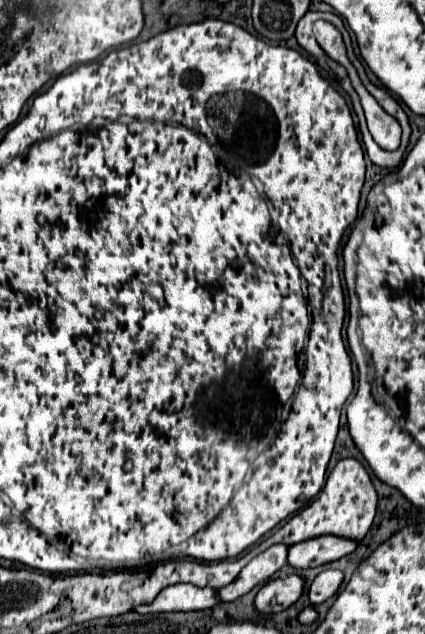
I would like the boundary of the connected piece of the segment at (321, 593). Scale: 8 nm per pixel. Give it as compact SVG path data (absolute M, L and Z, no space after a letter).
M339 570L321 572L309 586L309 602L311 604L325 602L327 598L331 598L337 592L341 582L343 582L343 572L339 572Z

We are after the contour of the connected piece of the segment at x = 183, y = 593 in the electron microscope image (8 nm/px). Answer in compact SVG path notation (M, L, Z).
M173 584L159 592L159 596L151 604L141 604L135 608L139 614L147 612L189 612L189 610L205 610L213 608L219 600L215 598L213 588L197 588L193 584Z

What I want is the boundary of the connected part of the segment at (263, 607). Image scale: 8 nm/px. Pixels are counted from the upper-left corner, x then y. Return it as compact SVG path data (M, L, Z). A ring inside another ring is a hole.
M295 574L287 578L269 580L255 596L255 608L259 614L275 614L289 608L303 592L303 580Z

